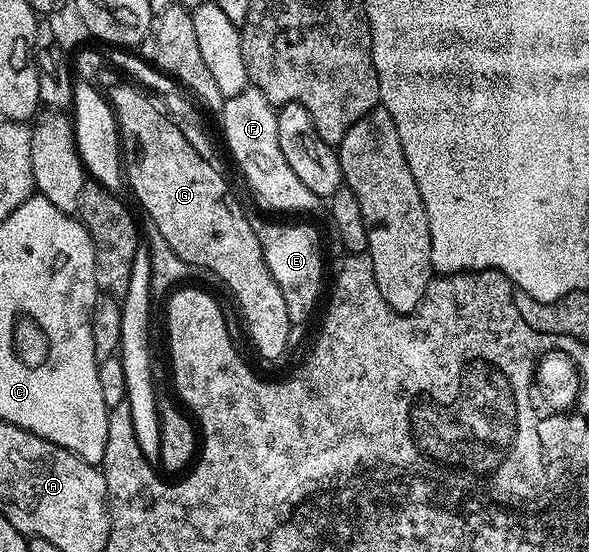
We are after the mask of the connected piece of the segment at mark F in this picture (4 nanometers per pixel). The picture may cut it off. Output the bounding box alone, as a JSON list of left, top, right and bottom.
[221,87,321,213]

